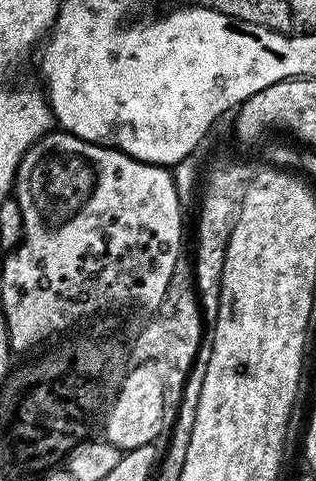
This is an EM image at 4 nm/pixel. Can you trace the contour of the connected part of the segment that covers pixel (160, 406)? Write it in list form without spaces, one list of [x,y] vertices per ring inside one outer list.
[[[141,363],[136,368],[134,373],[133,370],[126,372],[125,382],[108,406],[107,416],[104,418],[104,421],[106,420],[104,440],[122,451],[153,445],[156,437],[161,433],[161,428],[164,425],[166,428],[167,425],[164,376],[153,363]]]

